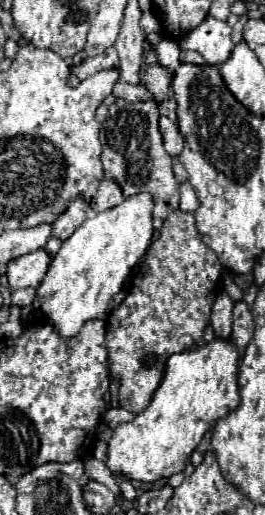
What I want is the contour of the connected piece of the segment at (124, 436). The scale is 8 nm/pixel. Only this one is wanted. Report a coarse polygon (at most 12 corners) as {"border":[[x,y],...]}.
{"border":[[230,338],[170,356],[150,406],[114,428],[106,466],[182,472],[240,404]]}

